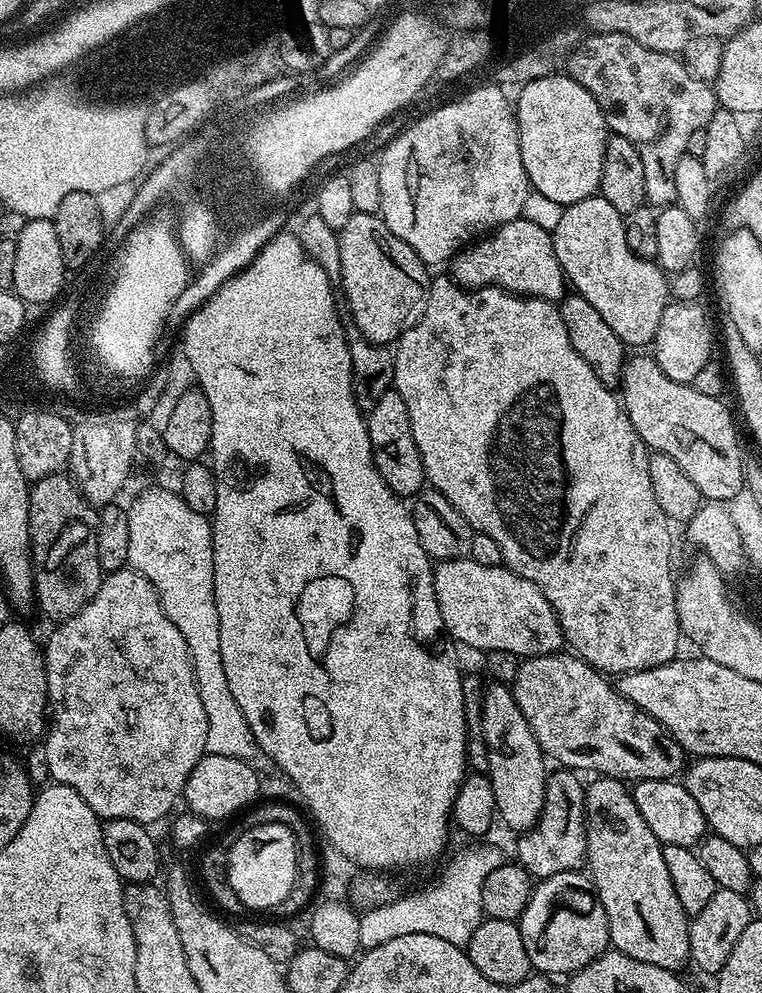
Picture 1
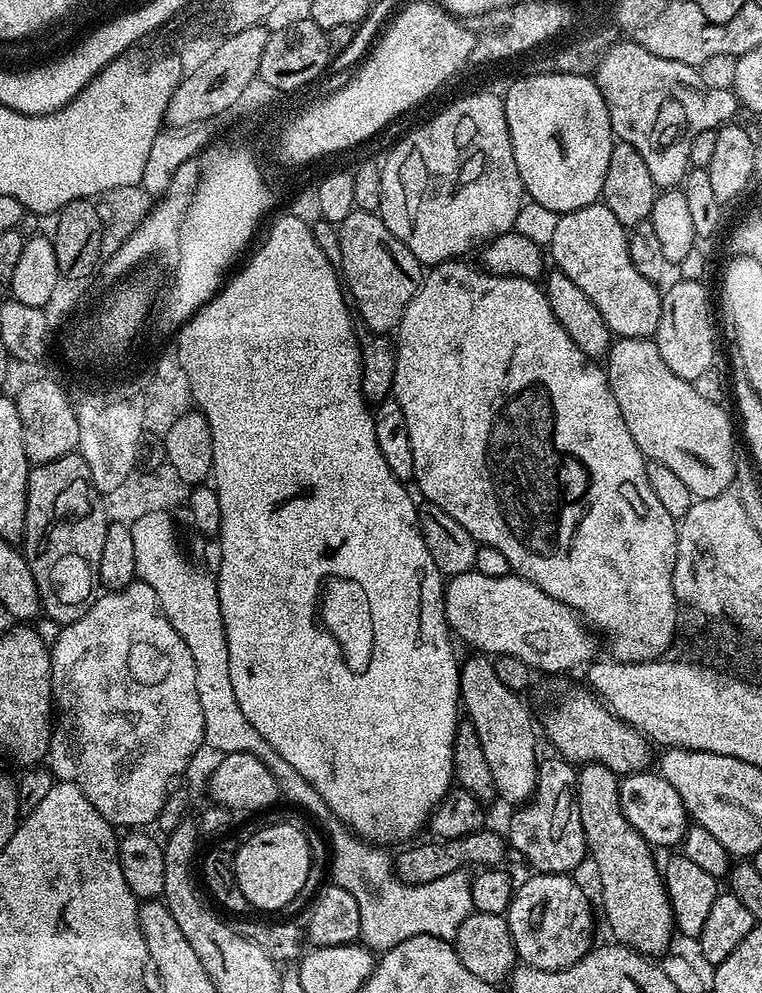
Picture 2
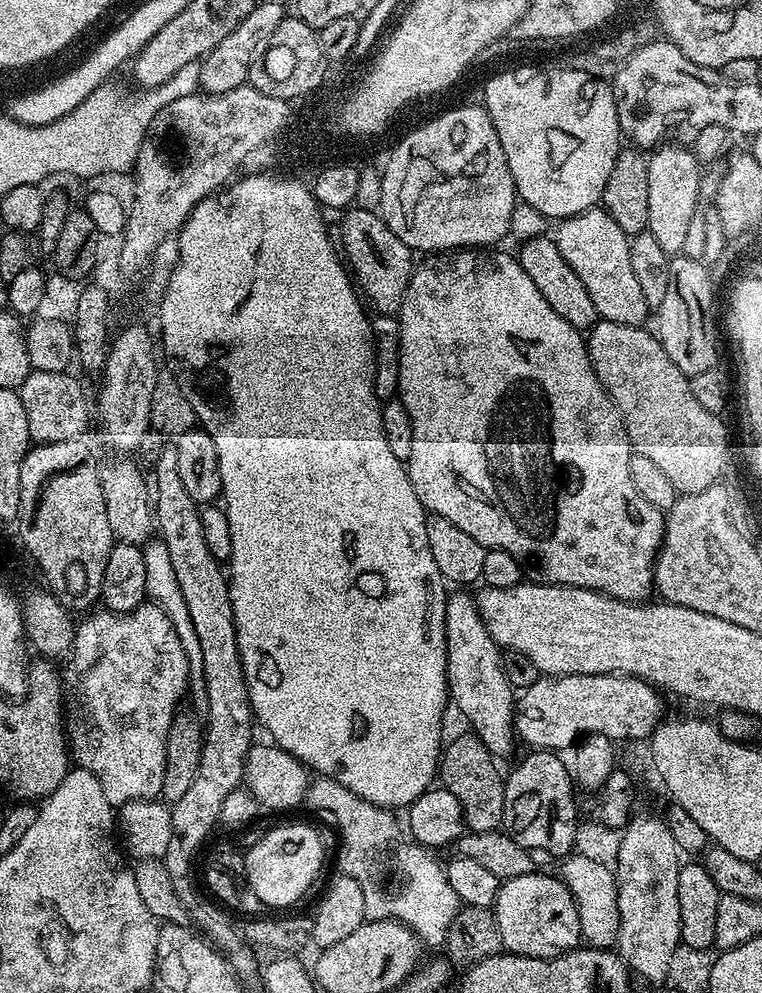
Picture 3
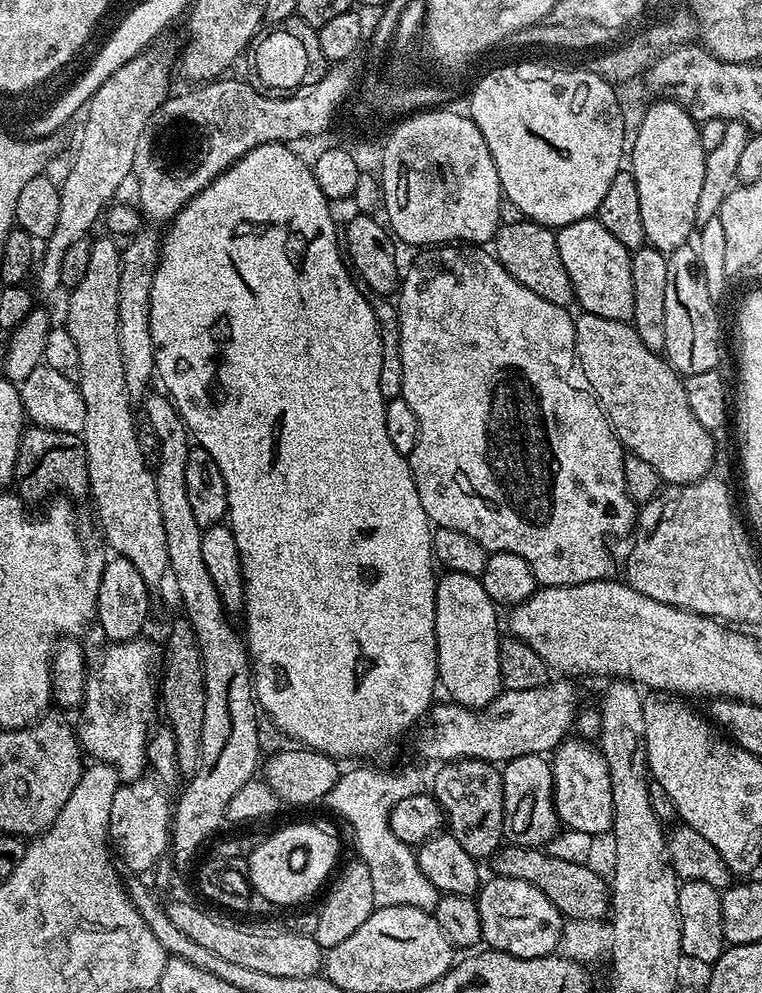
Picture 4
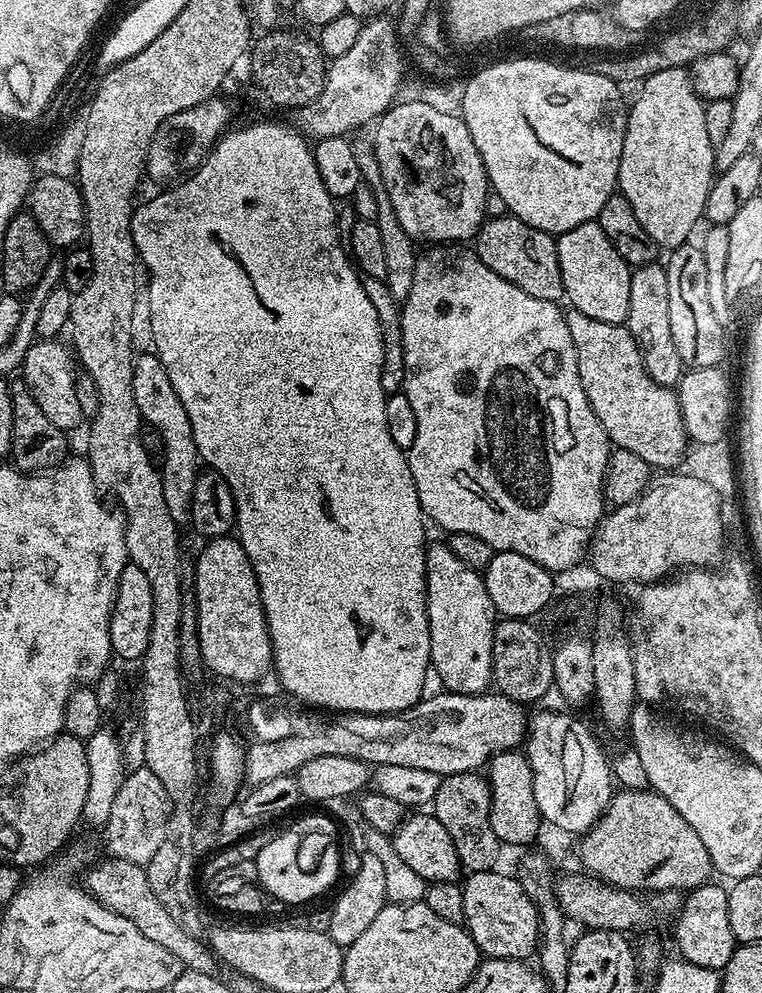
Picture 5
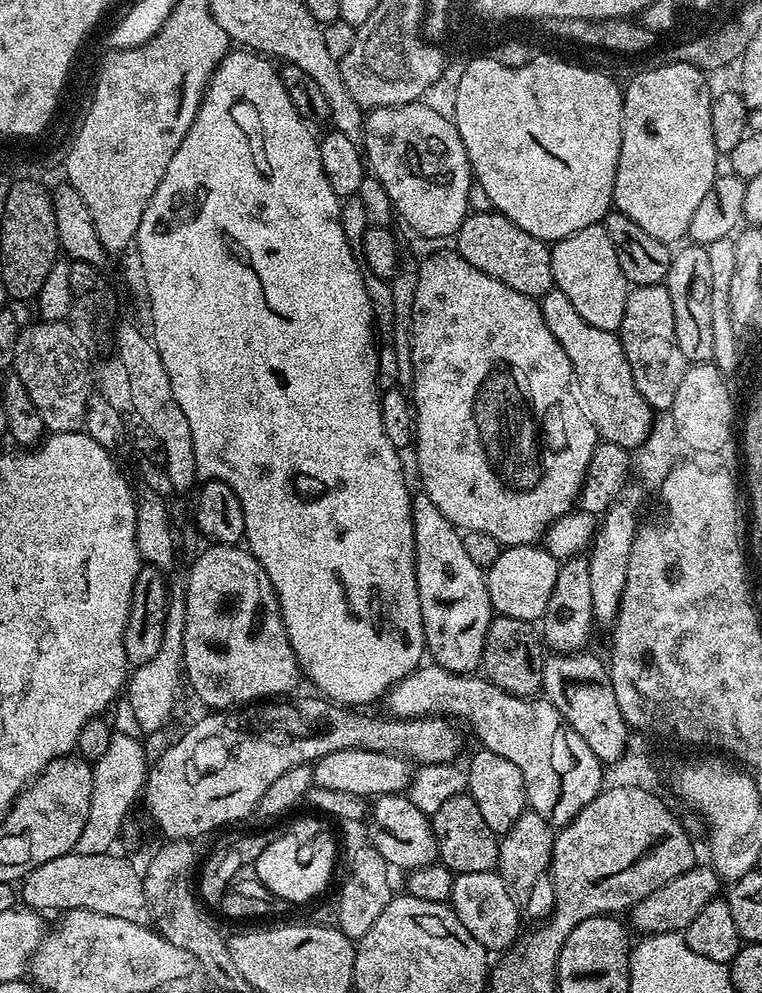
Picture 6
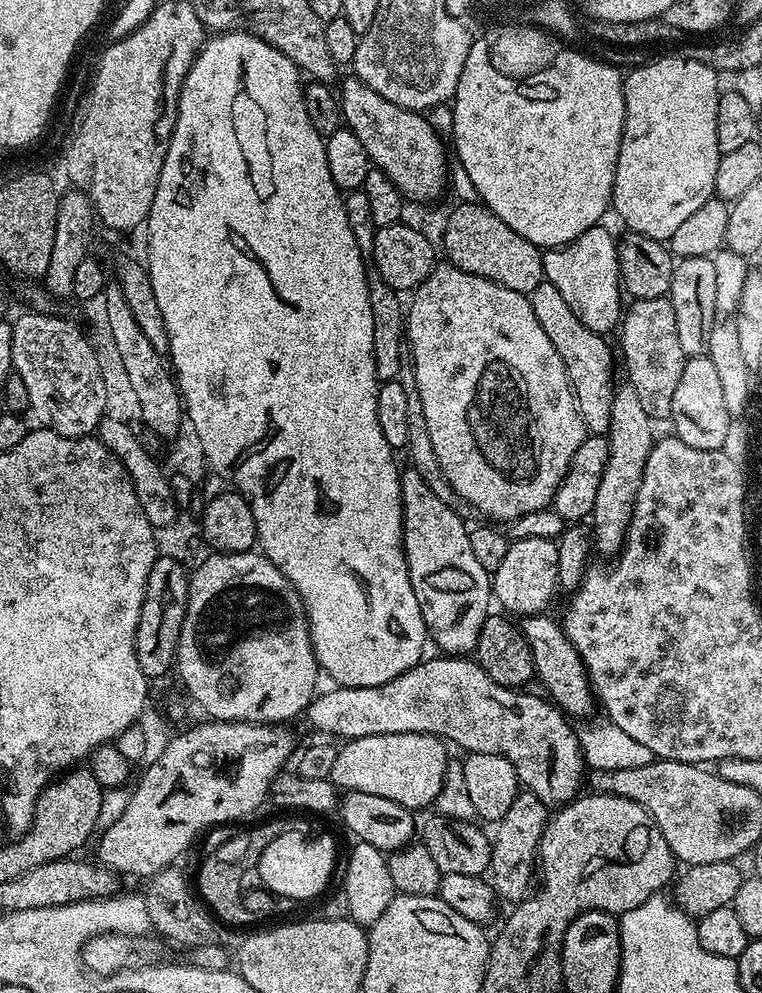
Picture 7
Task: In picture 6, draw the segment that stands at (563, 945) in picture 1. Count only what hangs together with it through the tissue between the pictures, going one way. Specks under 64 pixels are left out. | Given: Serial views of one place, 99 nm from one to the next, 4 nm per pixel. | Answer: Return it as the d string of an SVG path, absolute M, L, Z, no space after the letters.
M498 871L490 872L461 872L452 881L452 898L450 907L456 913L458 922L462 922L462 926L466 926L466 930L470 930L470 934L474 934L474 938L478 938L478 942L489 953L500 954L512 947L516 943L517 936L521 935L520 913L522 908L517 903L511 889L508 888L507 882L500 877Z

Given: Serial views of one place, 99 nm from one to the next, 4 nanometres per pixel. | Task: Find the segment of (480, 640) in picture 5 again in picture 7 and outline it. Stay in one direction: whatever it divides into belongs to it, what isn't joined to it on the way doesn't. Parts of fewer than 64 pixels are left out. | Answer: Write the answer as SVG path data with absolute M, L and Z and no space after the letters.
M410 466L400 474L400 498L410 586L414 586L414 598L420 603L431 643L436 643L439 651L449 656L475 653L482 622L490 614L488 603L491 605L494 597L492 577L471 550L469 525L464 525L461 513L446 506Z

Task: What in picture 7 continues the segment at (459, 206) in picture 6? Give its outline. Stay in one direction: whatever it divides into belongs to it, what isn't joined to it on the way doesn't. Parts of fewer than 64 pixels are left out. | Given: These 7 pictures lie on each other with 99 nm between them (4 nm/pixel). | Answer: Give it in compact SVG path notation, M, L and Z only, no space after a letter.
M349 78L344 84L344 89L339 89L338 99L340 110L347 127L366 146L366 154L371 158L373 165L394 182L394 186L409 201L427 202L436 200L440 191L446 188L450 180L450 161L444 153L444 144L440 141L441 133L433 128L430 120L421 113L414 112L410 108L399 108L397 104L391 104L386 98L382 98L370 86L366 86L361 80Z

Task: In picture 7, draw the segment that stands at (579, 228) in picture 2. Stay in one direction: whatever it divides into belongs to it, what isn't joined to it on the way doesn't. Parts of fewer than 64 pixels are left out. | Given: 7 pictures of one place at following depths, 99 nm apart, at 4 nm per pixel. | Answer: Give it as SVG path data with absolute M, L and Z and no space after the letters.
M604 226L588 228L569 244L549 248L544 252L544 279L558 286L558 294L574 310L574 318L591 332L608 334L622 319L622 285L618 262L617 237L611 236Z

